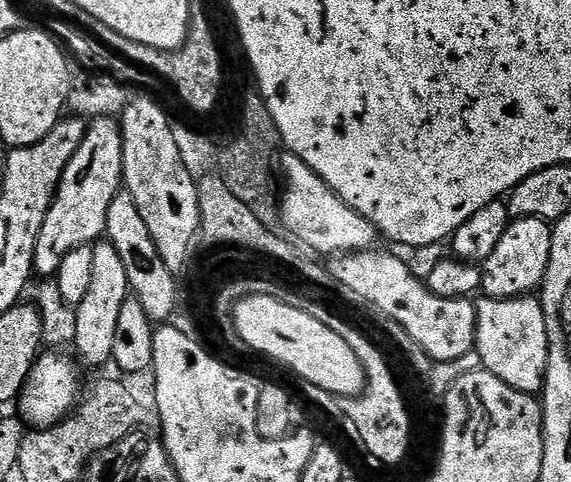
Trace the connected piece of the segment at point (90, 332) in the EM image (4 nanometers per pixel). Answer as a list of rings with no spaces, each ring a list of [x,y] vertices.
[[[108,240],[98,241],[93,246],[91,284],[87,287],[87,296],[83,296],[83,300],[75,308],[78,319],[72,345],[77,348],[76,357],[86,367],[101,366],[104,362],[112,363],[115,327],[119,324],[119,308],[123,308],[123,300],[130,296],[127,271],[123,269],[123,260],[119,260],[119,252],[115,252],[115,248]]]

